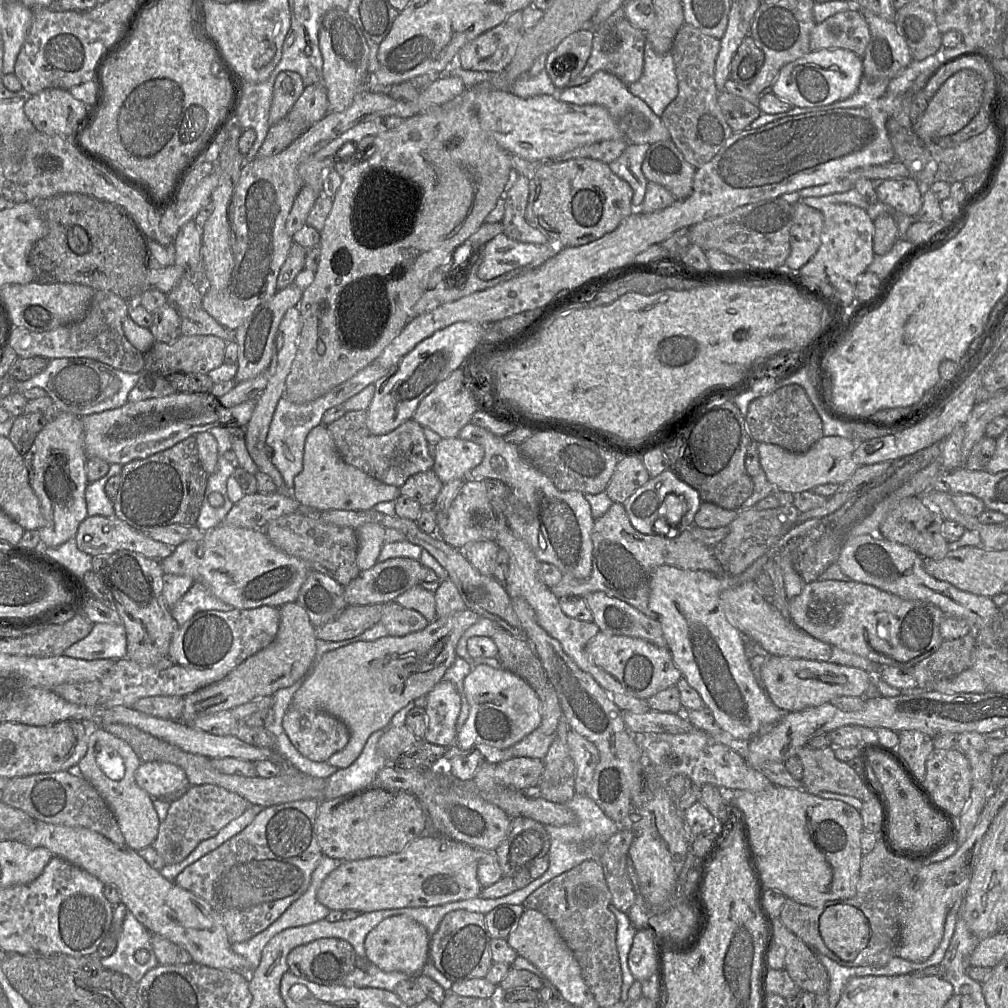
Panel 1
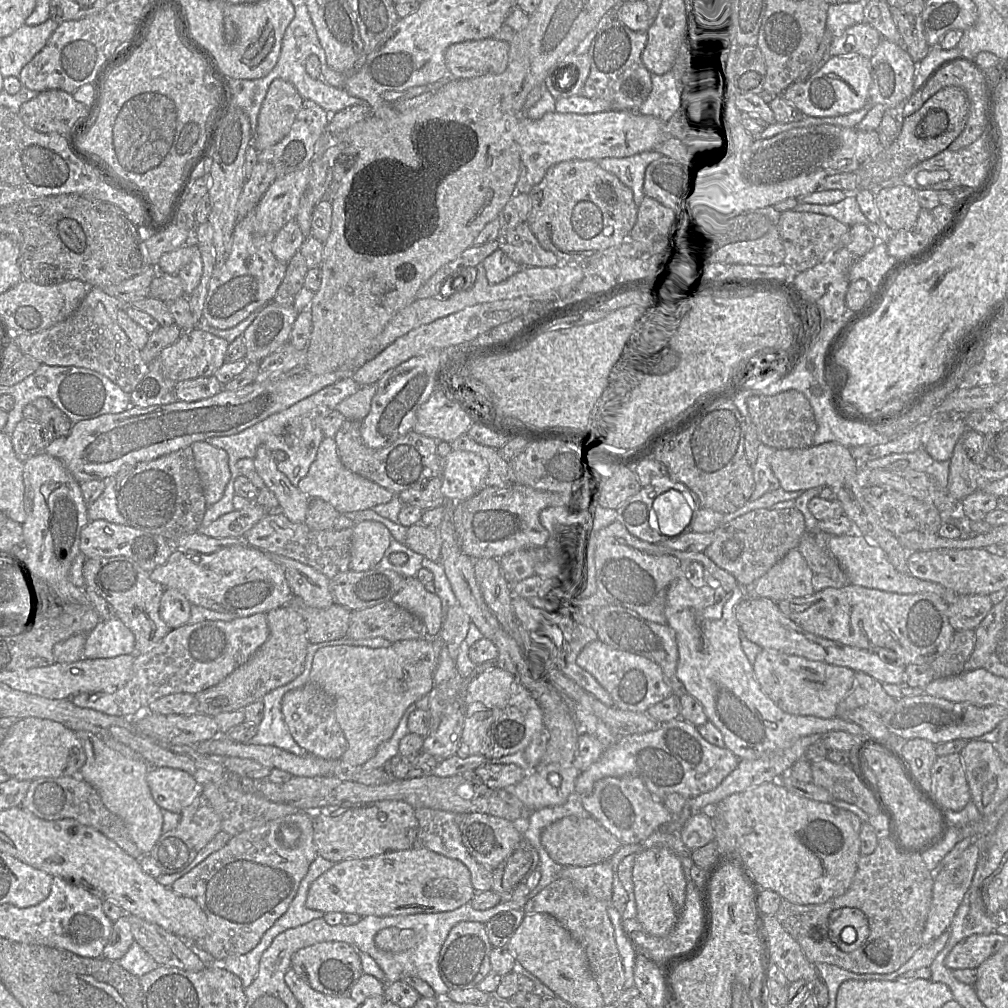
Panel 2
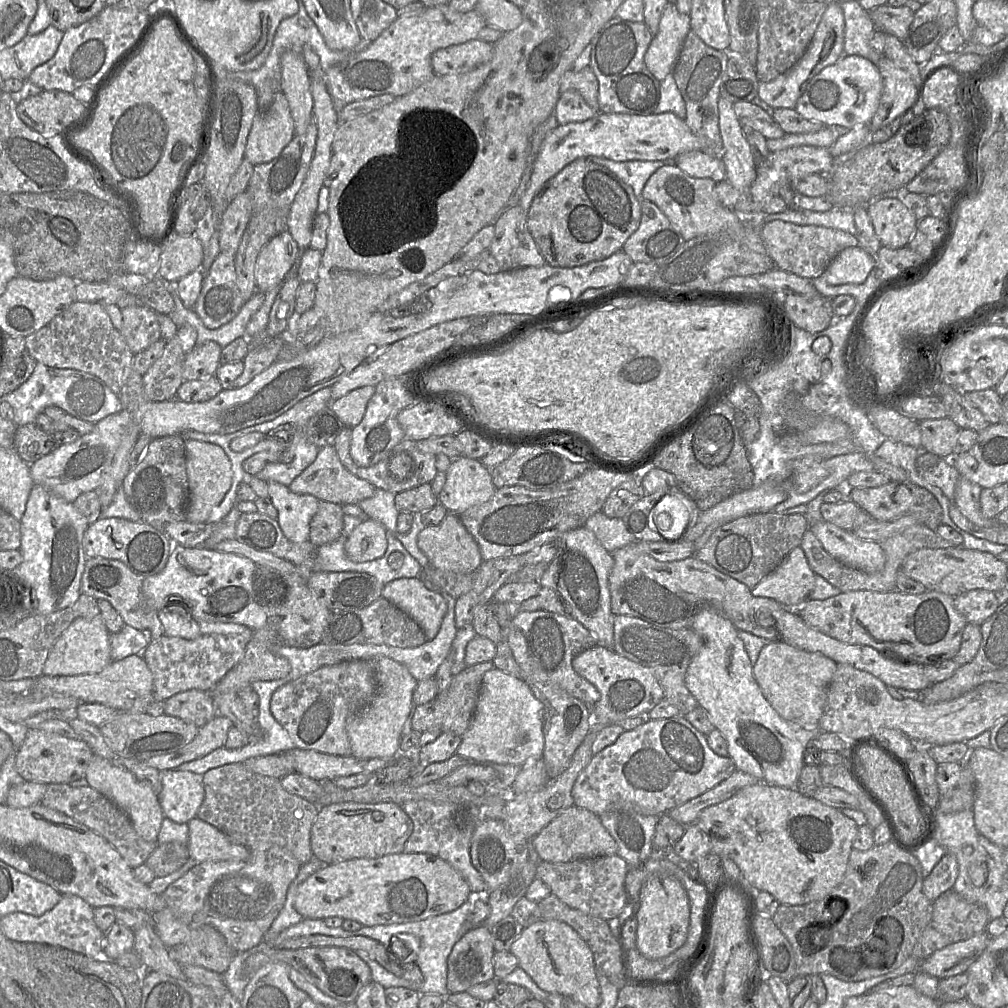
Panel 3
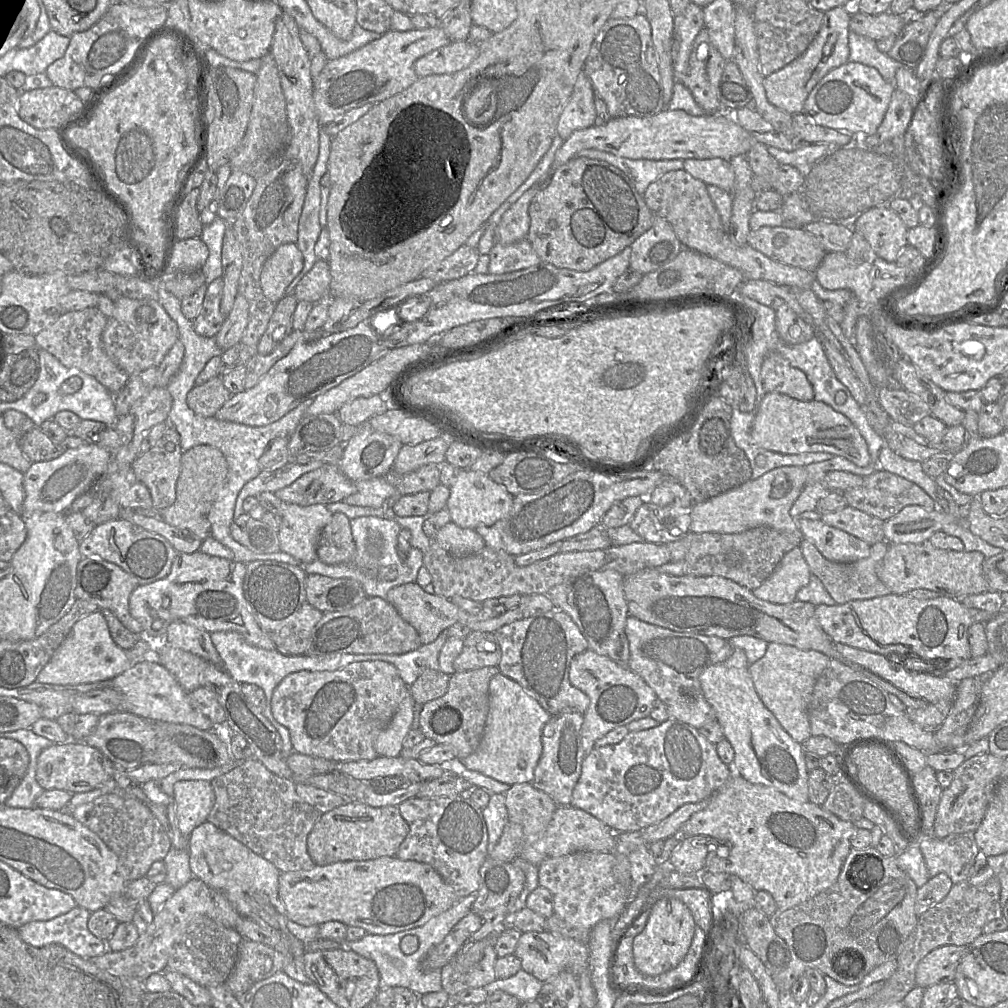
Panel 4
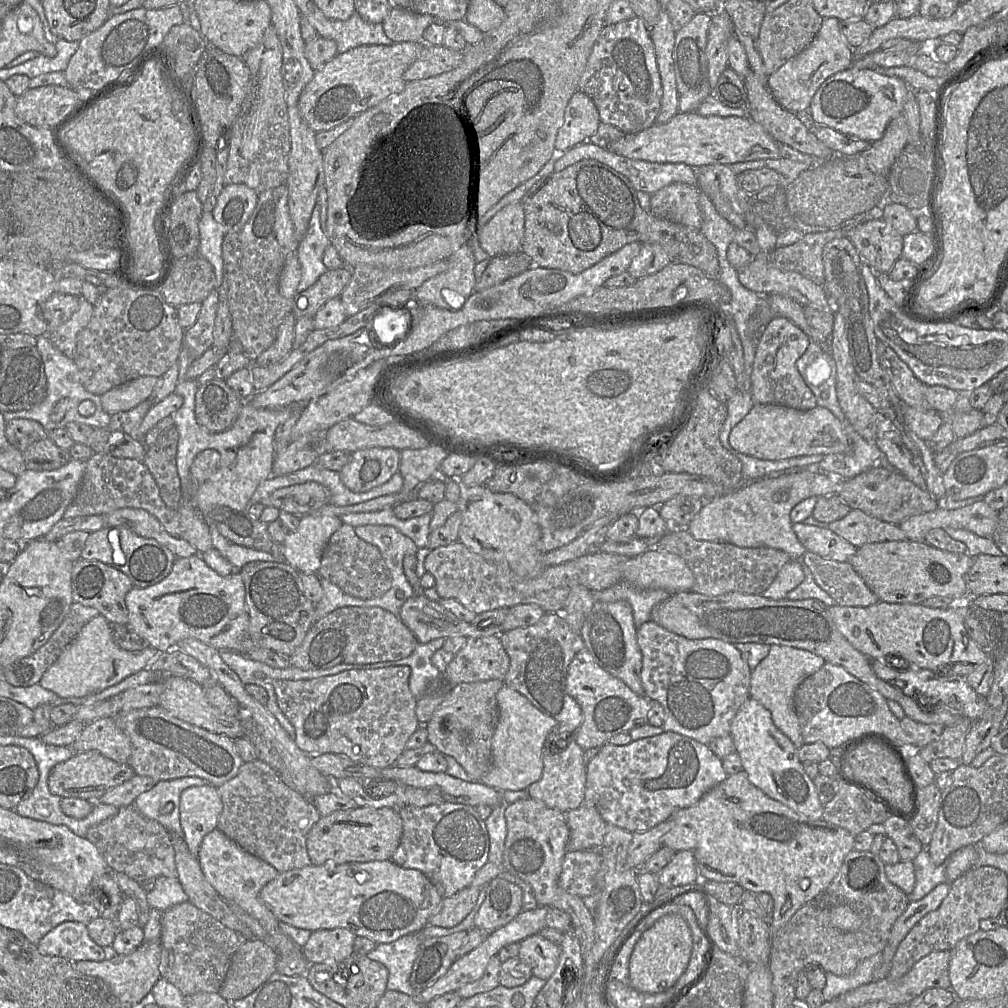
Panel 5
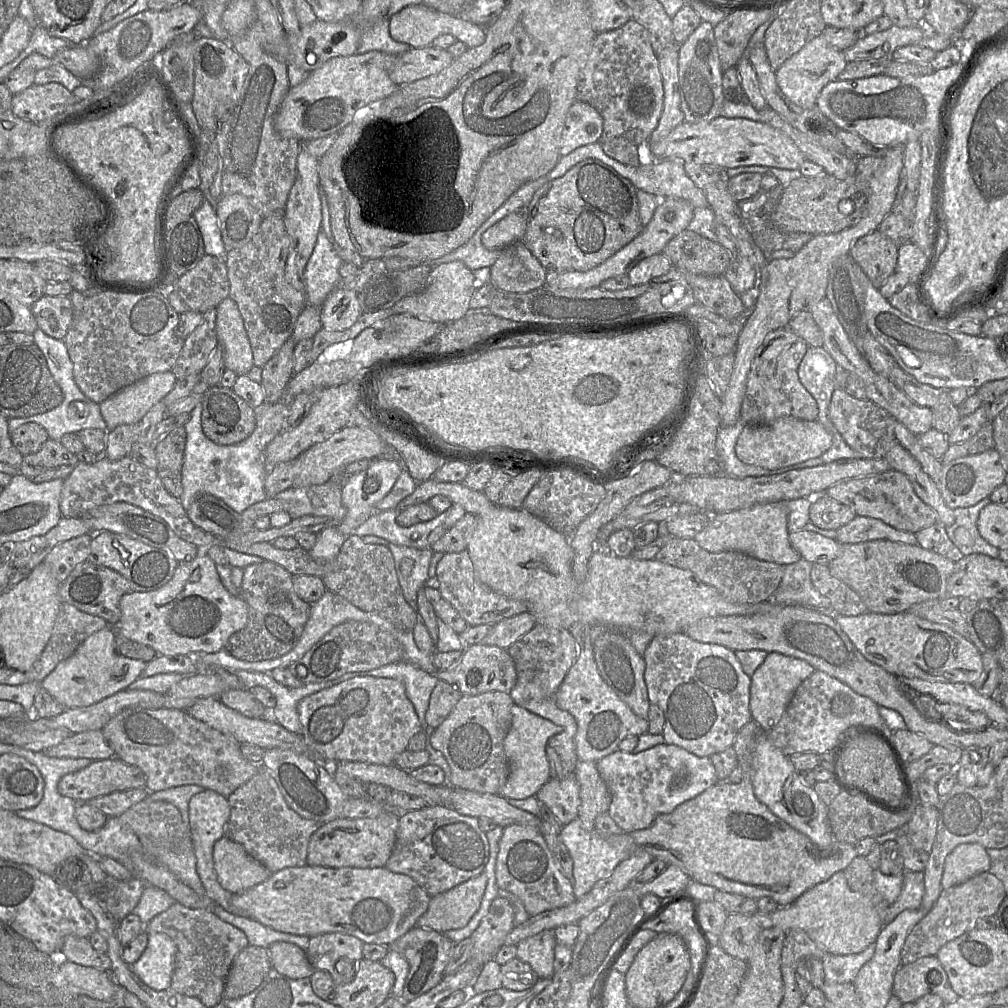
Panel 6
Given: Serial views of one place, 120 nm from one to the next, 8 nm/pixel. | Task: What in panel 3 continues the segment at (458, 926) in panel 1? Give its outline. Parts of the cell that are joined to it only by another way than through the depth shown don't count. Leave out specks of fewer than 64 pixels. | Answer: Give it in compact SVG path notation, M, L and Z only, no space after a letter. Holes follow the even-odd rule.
M476 926L467 931L455 943L447 959L448 992L466 992L475 984L496 978L494 953L490 929Z

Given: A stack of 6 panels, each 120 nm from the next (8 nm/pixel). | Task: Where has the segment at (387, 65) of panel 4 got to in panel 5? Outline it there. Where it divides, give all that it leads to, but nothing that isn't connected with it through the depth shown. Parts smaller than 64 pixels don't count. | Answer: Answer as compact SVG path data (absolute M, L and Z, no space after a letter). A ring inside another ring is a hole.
M399 42L391 45L362 45L338 53L304 87L298 110L307 125L316 133L330 130L387 97L401 92L406 85L403 74L417 59L424 47L420 42Z

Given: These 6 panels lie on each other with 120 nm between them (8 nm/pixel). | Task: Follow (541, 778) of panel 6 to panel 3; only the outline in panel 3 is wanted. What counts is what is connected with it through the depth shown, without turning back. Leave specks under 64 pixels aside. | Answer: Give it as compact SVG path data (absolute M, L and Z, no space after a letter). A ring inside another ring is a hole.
M496 667L487 671L482 680L479 698L469 728L461 737L456 754L475 761L522 766L533 756L543 756L544 706L521 678Z

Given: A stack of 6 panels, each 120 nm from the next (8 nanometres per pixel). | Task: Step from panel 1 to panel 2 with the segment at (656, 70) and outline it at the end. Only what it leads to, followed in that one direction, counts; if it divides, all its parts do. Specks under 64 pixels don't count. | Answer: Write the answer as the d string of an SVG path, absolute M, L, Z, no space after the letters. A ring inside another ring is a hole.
M672 70L663 74L651 74L652 90L638 109L638 113L667 122L681 106L682 97Z

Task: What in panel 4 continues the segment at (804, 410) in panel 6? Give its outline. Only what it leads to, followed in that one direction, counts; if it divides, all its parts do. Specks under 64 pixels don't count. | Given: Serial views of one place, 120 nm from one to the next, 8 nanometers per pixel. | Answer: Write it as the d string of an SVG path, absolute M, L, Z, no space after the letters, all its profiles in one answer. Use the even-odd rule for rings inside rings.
M787 306L776 310L775 326L780 338L787 344L805 343L815 336L813 327ZM770 353L765 357L761 380L767 393L777 392L804 402L814 399L813 388L806 374L792 367L779 353Z

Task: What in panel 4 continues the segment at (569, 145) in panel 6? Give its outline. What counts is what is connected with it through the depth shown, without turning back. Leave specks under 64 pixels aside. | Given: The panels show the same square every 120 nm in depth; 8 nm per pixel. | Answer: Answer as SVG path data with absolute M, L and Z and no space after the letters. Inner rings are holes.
M582 70L577 77L571 97L559 117L557 134L565 141L576 130L593 126L595 117L595 92Z

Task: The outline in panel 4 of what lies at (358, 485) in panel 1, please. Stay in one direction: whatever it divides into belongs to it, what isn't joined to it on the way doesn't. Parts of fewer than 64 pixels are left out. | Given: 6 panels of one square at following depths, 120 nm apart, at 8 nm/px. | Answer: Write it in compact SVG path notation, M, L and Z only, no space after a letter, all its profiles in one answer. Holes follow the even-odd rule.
M323 464L322 467L303 474L291 485L277 490L275 495L286 503L310 506L341 502L355 492L355 483L338 466Z

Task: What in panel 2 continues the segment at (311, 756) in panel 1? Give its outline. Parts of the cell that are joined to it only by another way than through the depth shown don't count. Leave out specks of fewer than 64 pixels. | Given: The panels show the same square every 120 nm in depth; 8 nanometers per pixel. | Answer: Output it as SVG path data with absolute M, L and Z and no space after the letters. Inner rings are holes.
M307 682L286 692L282 697L281 712L292 738L307 754L338 760L347 750L347 740L335 716L335 701L319 684Z

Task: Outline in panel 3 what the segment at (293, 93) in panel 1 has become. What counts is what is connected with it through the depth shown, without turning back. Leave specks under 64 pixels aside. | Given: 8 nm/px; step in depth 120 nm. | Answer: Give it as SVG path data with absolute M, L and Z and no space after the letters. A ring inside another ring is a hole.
M279 91L265 111L255 116L244 158L253 165L267 163L280 155L295 136L294 120L287 98Z

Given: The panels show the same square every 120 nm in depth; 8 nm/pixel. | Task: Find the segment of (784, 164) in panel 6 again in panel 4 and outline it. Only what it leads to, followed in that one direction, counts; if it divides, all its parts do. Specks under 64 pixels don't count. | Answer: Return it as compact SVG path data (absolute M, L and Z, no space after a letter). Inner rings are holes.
M664 109L659 113L646 117L617 117L611 118L603 126L591 126L576 130L566 139L555 153L553 168L566 164L583 149L596 149L628 159L672 160L672 159L711 159L722 158L730 161L737 155L746 155L755 142L755 138L742 128L732 113L711 113L703 116L692 116L683 110Z

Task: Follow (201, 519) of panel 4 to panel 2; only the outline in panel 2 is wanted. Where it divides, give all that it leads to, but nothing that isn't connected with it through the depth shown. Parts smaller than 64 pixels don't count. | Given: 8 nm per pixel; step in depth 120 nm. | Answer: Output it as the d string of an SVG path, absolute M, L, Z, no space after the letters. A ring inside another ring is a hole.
M206 441L191 445L194 464L199 474L207 506L218 502L230 479L228 454Z

